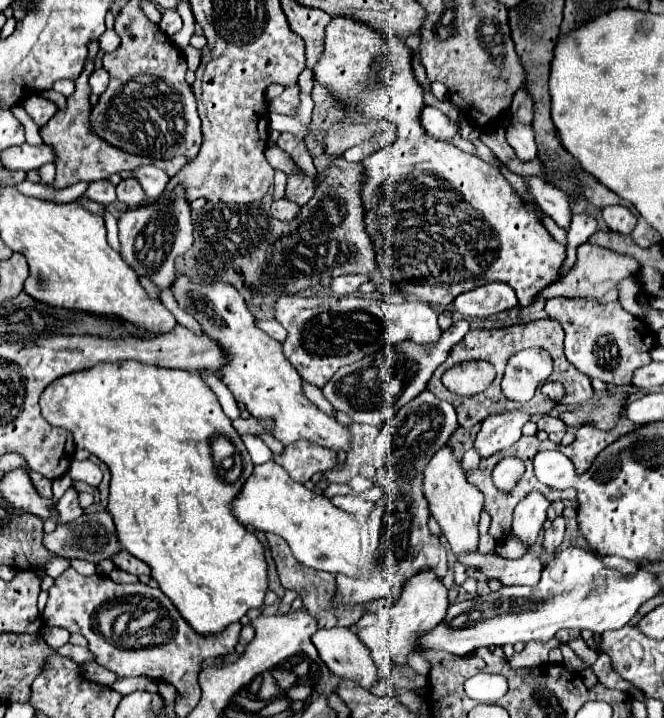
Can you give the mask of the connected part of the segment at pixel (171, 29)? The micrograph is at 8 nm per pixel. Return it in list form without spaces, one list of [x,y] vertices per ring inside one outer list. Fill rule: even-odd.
[[[164,10],[162,20],[160,20],[160,30],[168,36],[174,36],[182,28],[182,18],[178,10]]]

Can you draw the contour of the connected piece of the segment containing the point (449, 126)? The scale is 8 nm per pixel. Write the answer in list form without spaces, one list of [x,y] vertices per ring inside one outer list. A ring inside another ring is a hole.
[[[426,106],[422,110],[420,124],[424,126],[428,136],[438,138],[438,140],[452,140],[452,136],[456,134],[456,126],[448,120],[448,116],[432,106]]]

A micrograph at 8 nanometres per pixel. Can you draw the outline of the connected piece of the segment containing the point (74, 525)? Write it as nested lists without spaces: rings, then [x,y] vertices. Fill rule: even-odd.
[[[84,512],[80,518],[76,518],[76,522],[70,522],[68,526],[64,526],[62,522],[58,522],[56,530],[44,534],[42,538],[44,546],[58,554],[64,556],[68,560],[72,558],[82,558],[82,560],[90,560],[90,562],[102,562],[106,558],[112,558],[116,552],[122,550],[118,538],[116,538],[116,528],[114,528],[114,520],[108,512]]]

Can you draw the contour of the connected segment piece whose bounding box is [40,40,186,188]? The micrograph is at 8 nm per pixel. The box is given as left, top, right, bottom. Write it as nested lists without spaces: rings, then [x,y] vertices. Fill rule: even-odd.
[[[92,40],[90,46],[88,46],[88,62],[84,64],[84,70],[76,80],[74,94],[68,96],[66,110],[58,110],[50,118],[50,122],[44,128],[40,128],[42,140],[46,144],[54,146],[56,154],[58,154],[56,178],[54,178],[54,182],[50,186],[52,188],[66,188],[66,186],[72,186],[76,182],[96,182],[96,180],[108,178],[110,174],[122,172],[122,170],[134,170],[134,168],[138,168],[142,164],[154,164],[154,166],[162,168],[168,176],[178,174],[180,168],[186,164],[184,156],[182,158],[172,158],[172,160],[156,160],[156,158],[146,158],[146,156],[134,156],[134,154],[128,154],[124,150],[116,150],[116,146],[108,146],[108,142],[104,142],[100,136],[92,134],[92,126],[88,126],[88,118],[90,118],[90,110],[92,110],[88,78],[90,78],[90,74],[94,70],[94,58],[96,58],[98,50],[100,50],[98,40]]]

